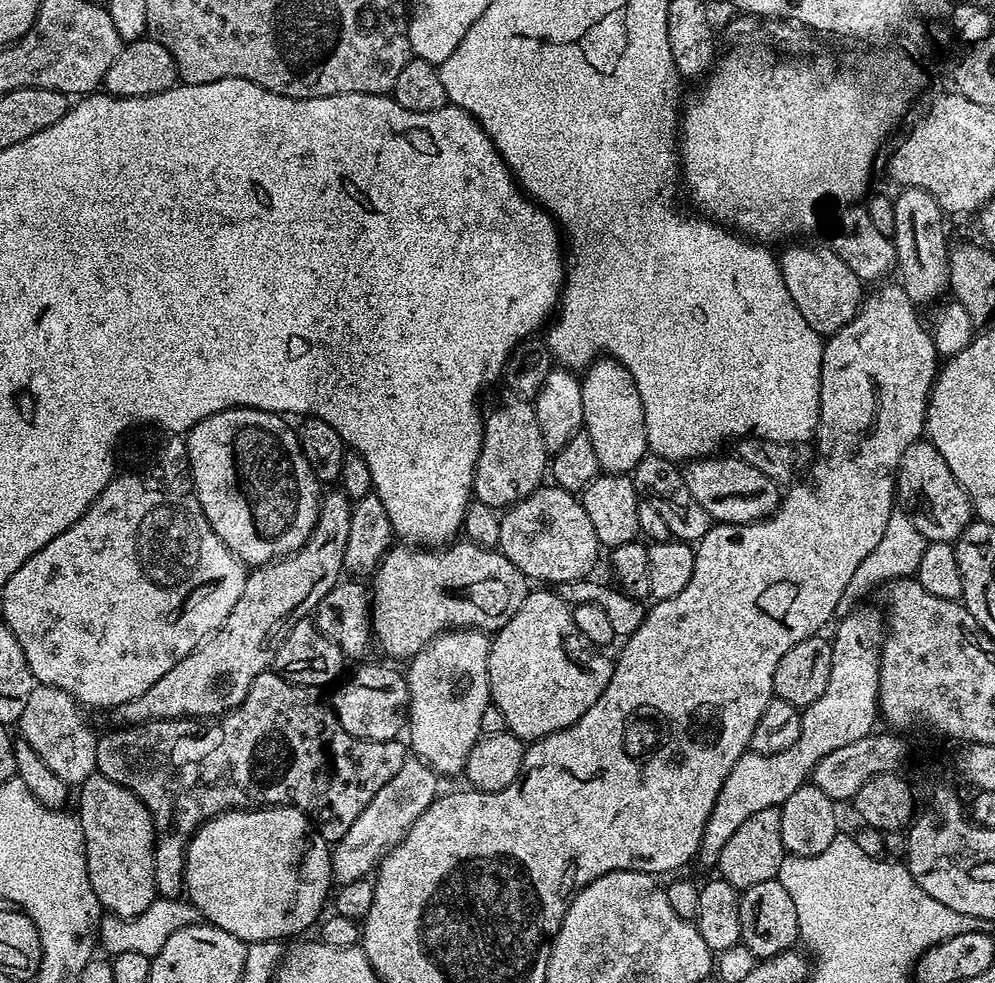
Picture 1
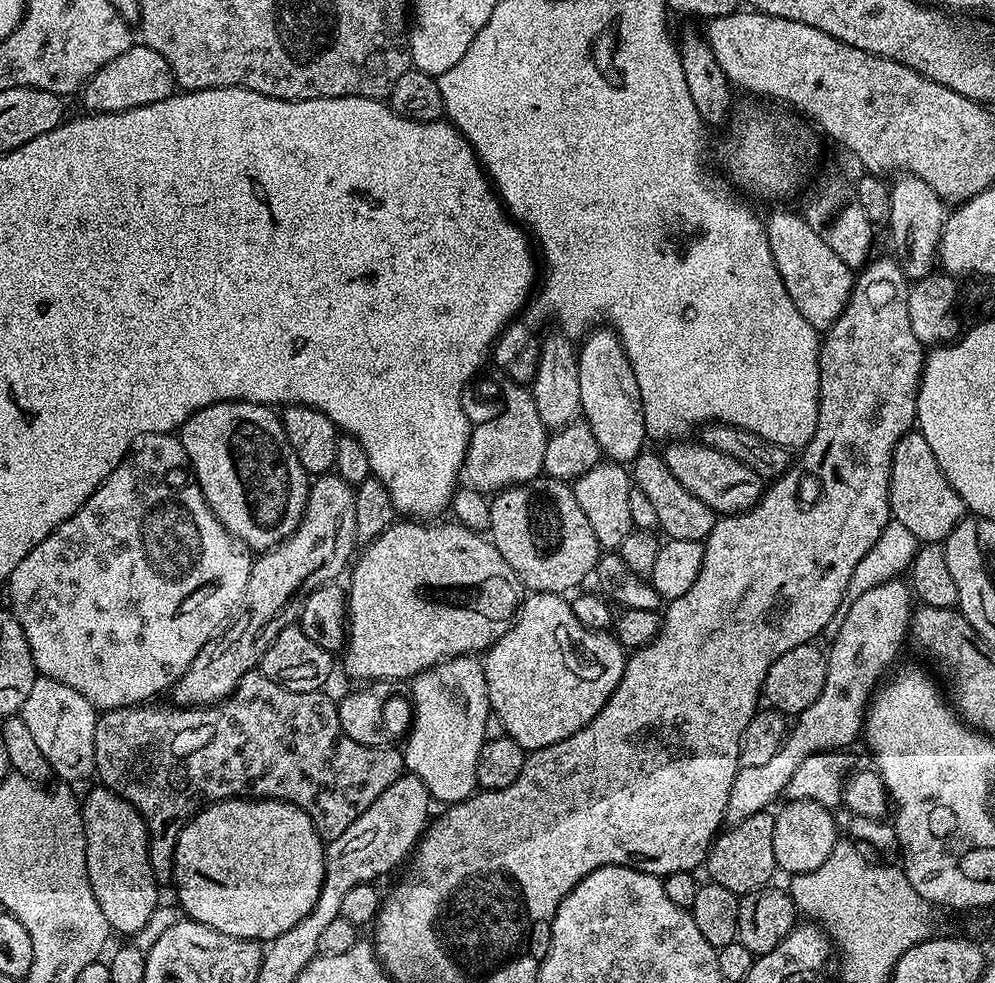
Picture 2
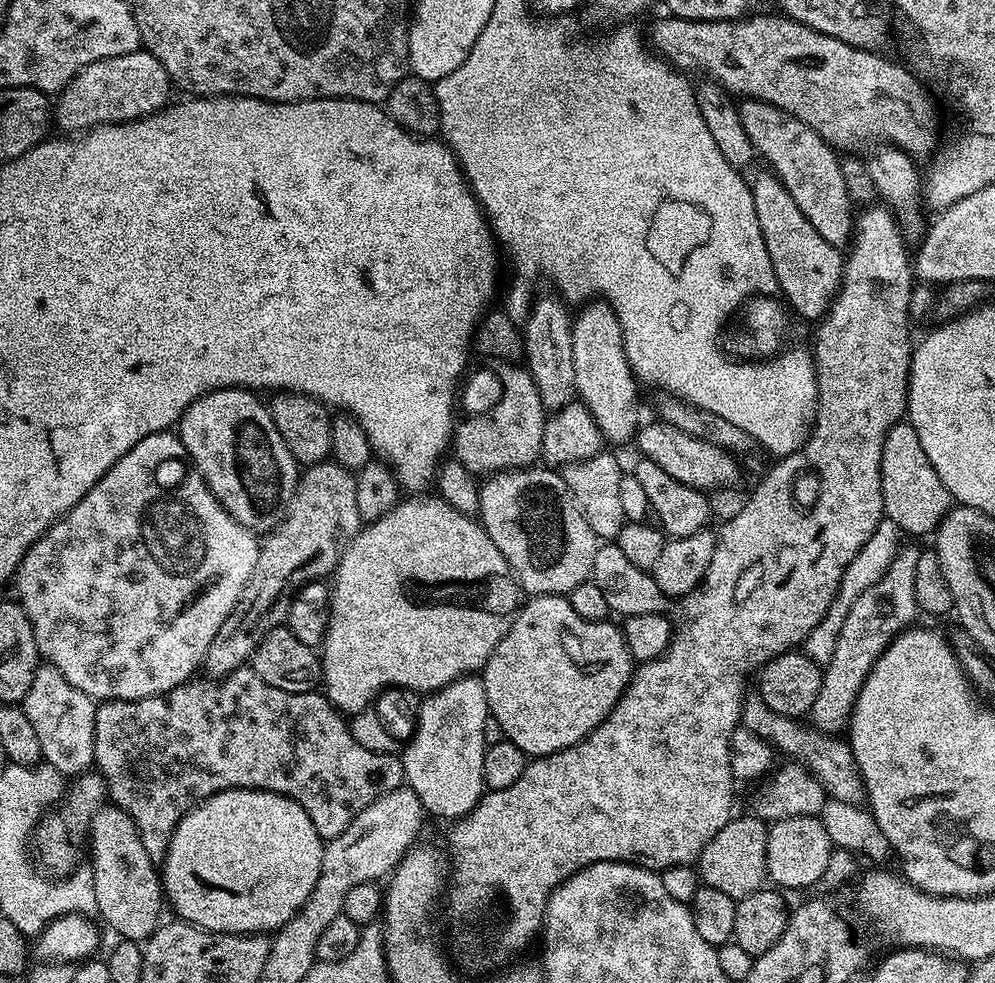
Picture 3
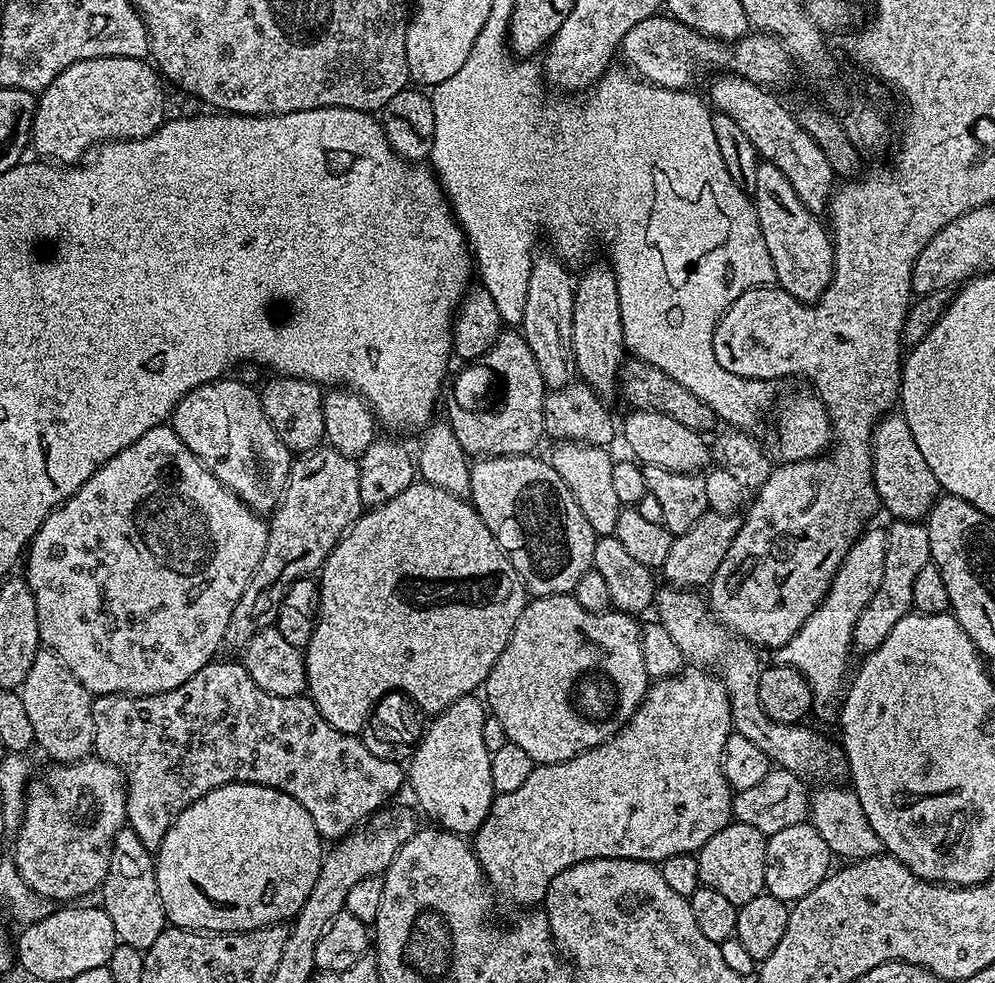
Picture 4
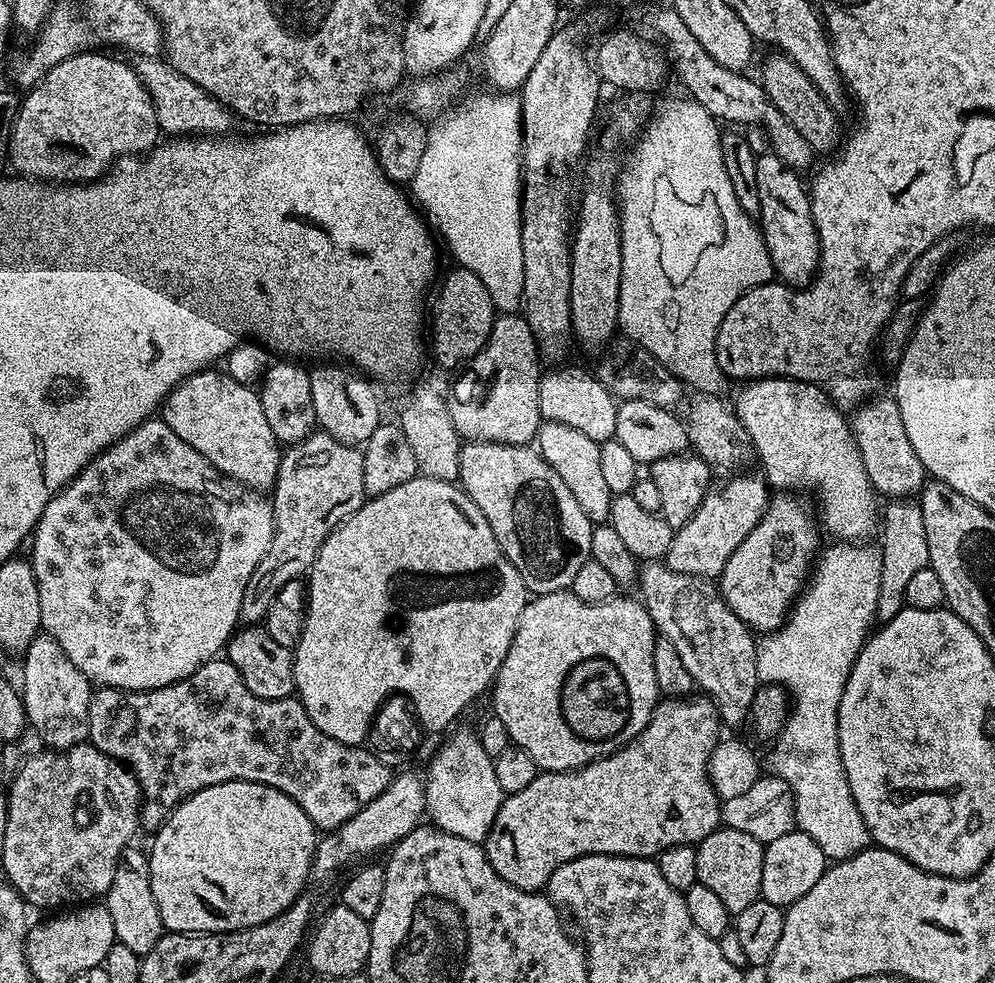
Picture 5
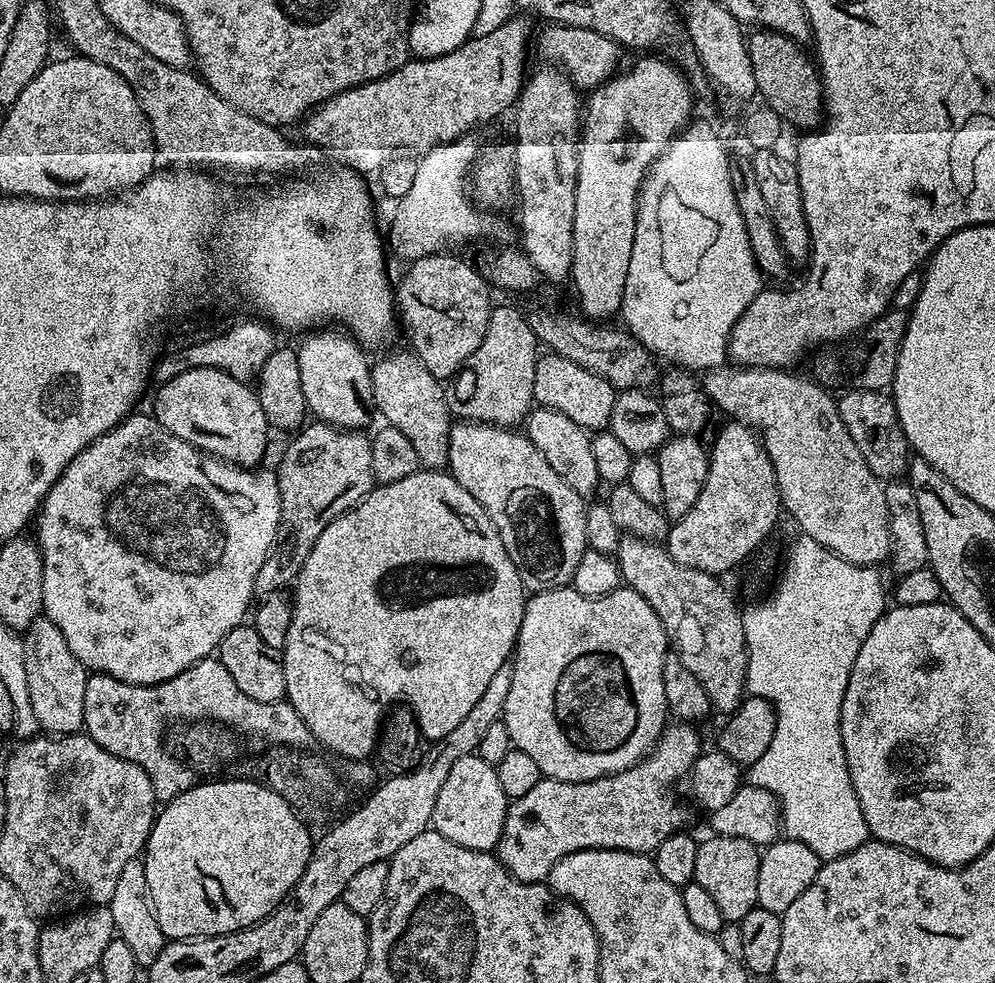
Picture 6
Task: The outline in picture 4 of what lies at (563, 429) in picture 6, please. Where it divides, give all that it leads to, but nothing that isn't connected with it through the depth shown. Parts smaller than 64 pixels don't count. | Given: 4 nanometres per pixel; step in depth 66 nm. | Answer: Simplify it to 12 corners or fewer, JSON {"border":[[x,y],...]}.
{"border":[[555,445],[550,463],[596,532],[622,505],[605,446]]}

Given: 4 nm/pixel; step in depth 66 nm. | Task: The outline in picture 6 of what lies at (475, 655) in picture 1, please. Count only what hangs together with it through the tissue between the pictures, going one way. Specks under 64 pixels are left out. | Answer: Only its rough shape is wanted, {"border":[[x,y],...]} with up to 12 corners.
{"border":[[475,754],[450,766],[431,827],[492,852],[509,803]]}

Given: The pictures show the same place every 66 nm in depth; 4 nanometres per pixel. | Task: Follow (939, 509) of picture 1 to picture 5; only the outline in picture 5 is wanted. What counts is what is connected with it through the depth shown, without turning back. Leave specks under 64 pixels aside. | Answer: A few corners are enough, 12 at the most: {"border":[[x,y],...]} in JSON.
{"border":[[891,395],[851,413],[852,437],[881,497],[926,483]]}

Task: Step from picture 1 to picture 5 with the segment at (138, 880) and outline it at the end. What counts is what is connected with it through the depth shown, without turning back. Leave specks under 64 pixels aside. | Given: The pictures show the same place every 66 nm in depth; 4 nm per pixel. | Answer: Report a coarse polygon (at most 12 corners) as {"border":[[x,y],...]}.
{"border":[[129,847],[106,905],[115,943],[142,958],[166,929],[147,855]]}

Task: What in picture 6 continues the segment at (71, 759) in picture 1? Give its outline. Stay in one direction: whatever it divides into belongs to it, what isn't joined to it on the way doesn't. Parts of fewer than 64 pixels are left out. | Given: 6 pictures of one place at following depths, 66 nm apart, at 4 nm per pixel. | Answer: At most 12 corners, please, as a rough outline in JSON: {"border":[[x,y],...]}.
{"border":[[46,618],[22,633],[45,733],[84,726],[88,669]]}

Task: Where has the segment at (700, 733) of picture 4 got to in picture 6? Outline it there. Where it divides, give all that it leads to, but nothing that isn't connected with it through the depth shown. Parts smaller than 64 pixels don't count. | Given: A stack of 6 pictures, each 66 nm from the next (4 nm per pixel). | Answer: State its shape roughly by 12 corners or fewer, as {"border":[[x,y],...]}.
{"border":[[688,722],[632,768],[542,778],[494,855],[523,884],[566,854],[655,853],[684,816],[667,792],[699,758]]}

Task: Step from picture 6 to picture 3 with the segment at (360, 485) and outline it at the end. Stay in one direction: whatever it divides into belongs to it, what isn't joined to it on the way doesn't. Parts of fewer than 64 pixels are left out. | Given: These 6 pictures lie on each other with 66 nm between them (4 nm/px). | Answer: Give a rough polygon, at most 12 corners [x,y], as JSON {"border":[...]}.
{"border":[[303,469],[202,665],[245,667],[362,527],[355,475]]}

